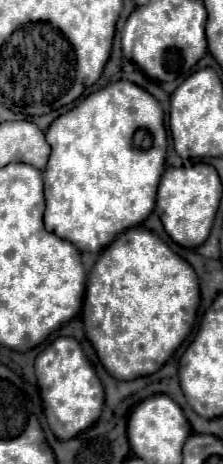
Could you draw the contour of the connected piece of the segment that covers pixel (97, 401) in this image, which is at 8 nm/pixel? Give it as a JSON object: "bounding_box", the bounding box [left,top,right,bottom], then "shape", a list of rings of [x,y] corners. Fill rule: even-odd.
{"bounding_box":[34,338,104,440],"shape":[[[56,338],[44,352],[38,354],[34,368],[48,426],[60,440],[74,438],[78,432],[84,432],[100,418],[104,406],[104,388],[92,364],[88,362],[80,344],[74,338]]]}

